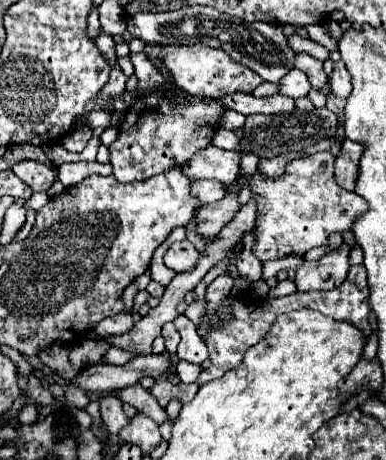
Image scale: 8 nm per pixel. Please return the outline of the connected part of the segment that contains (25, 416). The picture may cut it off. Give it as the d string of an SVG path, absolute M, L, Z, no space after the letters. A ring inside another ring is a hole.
M36 405L25 406L17 417L20 424L32 424L36 421L38 411Z

